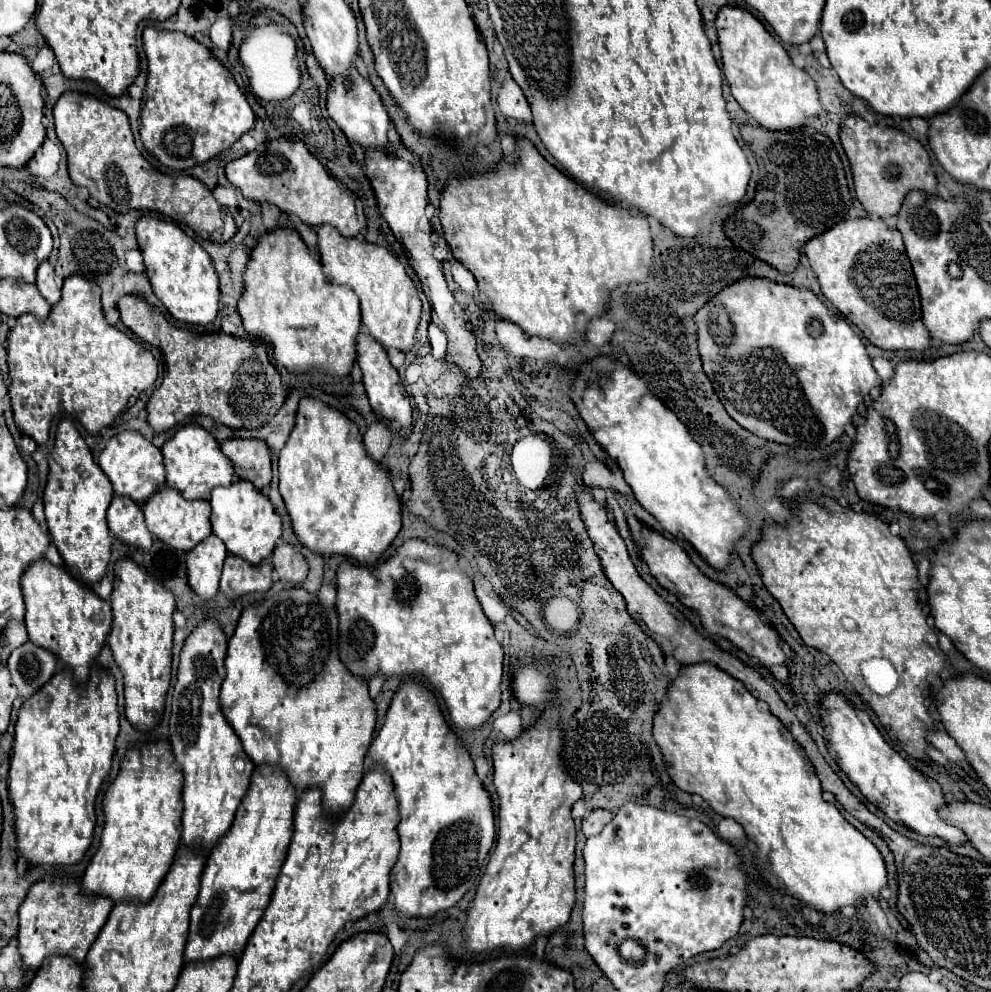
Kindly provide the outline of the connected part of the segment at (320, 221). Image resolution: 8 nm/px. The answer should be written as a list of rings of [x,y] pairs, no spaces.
[[[290,139],[266,141],[258,147],[258,151],[246,153],[244,157],[228,163],[226,177],[234,187],[242,191],[246,199],[256,201],[260,205],[262,203],[276,205],[282,213],[294,215],[310,227],[332,225],[344,237],[356,237],[366,227],[360,199],[350,189],[346,189],[346,185],[330,177],[302,141]]]

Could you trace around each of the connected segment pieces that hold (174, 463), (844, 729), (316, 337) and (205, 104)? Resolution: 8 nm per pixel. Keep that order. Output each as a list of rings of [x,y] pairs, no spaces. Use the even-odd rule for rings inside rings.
[[[184,425],[178,433],[162,445],[164,467],[166,467],[166,485],[180,491],[184,499],[210,499],[214,487],[228,487],[234,479],[232,463],[220,451],[218,441],[198,425]]]
[[[834,691],[830,695],[826,695],[820,701],[820,715],[824,721],[824,737],[826,737],[826,747],[832,755],[832,759],[838,763],[838,767],[848,775],[848,779],[860,789],[860,793],[874,803],[882,813],[886,813],[888,817],[892,817],[892,821],[904,823],[906,827],[910,827],[912,831],[920,833],[920,835],[936,835],[940,839],[944,839],[950,847],[958,847],[958,845],[970,845],[968,837],[964,837],[964,833],[948,823],[944,823],[938,815],[940,807],[946,805],[944,801],[944,793],[940,789],[940,785],[934,779],[928,779],[926,775],[922,775],[920,771],[916,771],[910,763],[906,763],[904,757],[900,757],[880,735],[880,731],[876,729],[876,725],[872,723],[872,719],[868,717],[866,711],[856,709],[854,705],[850,705],[842,693]]]
[[[276,229],[260,237],[254,247],[246,273],[244,295],[238,301],[238,313],[244,321],[244,329],[250,337],[266,339],[274,349],[274,359],[290,373],[326,371],[334,377],[348,377],[356,363],[356,339],[360,333],[360,303],[348,287],[332,285],[324,279],[320,261],[308,251],[304,241],[294,229]]]
[[[146,27],[142,33],[144,53],[148,57],[148,83],[146,83],[146,103],[140,113],[140,139],[144,147],[166,167],[174,171],[186,171],[190,167],[202,165],[208,159],[216,157],[232,143],[236,143],[242,133],[254,127],[254,113],[228,73],[228,69],[198,41],[184,33],[170,33],[170,31],[156,31]]]

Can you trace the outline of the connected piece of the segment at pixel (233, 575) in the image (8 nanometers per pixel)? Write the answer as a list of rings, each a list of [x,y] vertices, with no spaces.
[[[228,555],[220,579],[220,593],[228,601],[238,601],[250,593],[266,593],[272,583],[272,565],[268,561],[260,563],[260,567],[252,567],[246,561],[242,563],[242,559]]]

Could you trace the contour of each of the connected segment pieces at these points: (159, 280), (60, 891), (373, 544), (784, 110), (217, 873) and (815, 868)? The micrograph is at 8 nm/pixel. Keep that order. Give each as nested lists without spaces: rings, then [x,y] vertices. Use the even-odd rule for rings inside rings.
[[[142,217],[136,223],[138,245],[144,255],[146,273],[156,297],[164,303],[168,313],[180,321],[190,325],[210,325],[218,315],[220,303],[220,283],[218,273],[212,265],[210,255],[188,237],[176,223],[158,219],[158,217]]]
[[[46,875],[28,891],[24,903],[18,909],[18,953],[26,971],[38,971],[42,961],[52,955],[68,955],[76,963],[84,963],[84,957],[104,927],[112,901],[106,897],[88,897],[80,891],[80,885],[68,877]]]
[[[302,399],[296,425],[280,451],[280,495],[292,521],[298,541],[320,555],[344,555],[358,565],[374,565],[396,539],[400,523],[400,499],[392,487],[388,471],[376,465],[364,451],[358,427],[340,411],[314,399]]]
[[[724,7],[716,17],[716,29],[730,91],[756,125],[766,131],[794,131],[820,115],[822,105],[812,77],[792,65],[784,45],[756,17],[736,7]]]
[[[256,767],[250,789],[236,811],[230,831],[208,855],[198,901],[190,911],[190,933],[184,949],[184,963],[218,959],[220,955],[238,957],[260,917],[264,915],[276,877],[286,859],[292,837],[296,789],[278,767]]]
[[[698,663],[698,665],[688,665],[680,669],[678,679],[674,679],[674,683],[668,687],[668,701],[658,709],[658,713],[654,715],[654,739],[660,745],[660,751],[664,755],[666,761],[666,769],[668,775],[672,777],[672,781],[686,793],[696,793],[700,795],[704,801],[710,803],[710,807],[720,813],[722,817],[732,817],[734,821],[738,821],[744,831],[746,837],[750,837],[756,843],[756,855],[754,855],[754,865],[758,867],[760,875],[764,877],[764,865],[766,865],[766,879],[772,887],[780,889],[780,881],[782,881],[782,893],[808,903],[812,909],[824,913],[824,915],[832,915],[838,913],[842,907],[860,907],[864,905],[866,899],[878,899],[882,889],[888,887],[888,877],[886,877],[886,865],[884,865],[884,857],[880,855],[880,851],[856,829],[852,827],[836,809],[836,805],[828,803],[822,799],[822,787],[820,781],[814,773],[814,767],[810,763],[810,759],[806,757],[804,749],[794,741],[792,733],[768,711],[768,705],[758,701],[754,695],[750,695],[750,691],[746,691],[742,687],[740,681],[728,677],[728,673],[724,673],[722,669],[708,665],[708,663]]]

